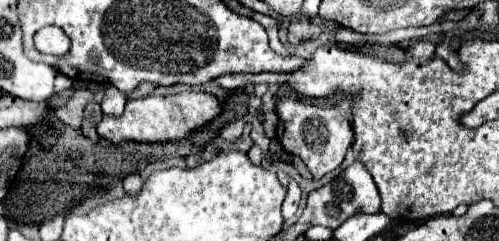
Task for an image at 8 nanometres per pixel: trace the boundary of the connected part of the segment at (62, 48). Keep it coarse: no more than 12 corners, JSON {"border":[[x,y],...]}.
{"border":[[58,27],[34,35],[38,51],[63,56],[70,39]]}

